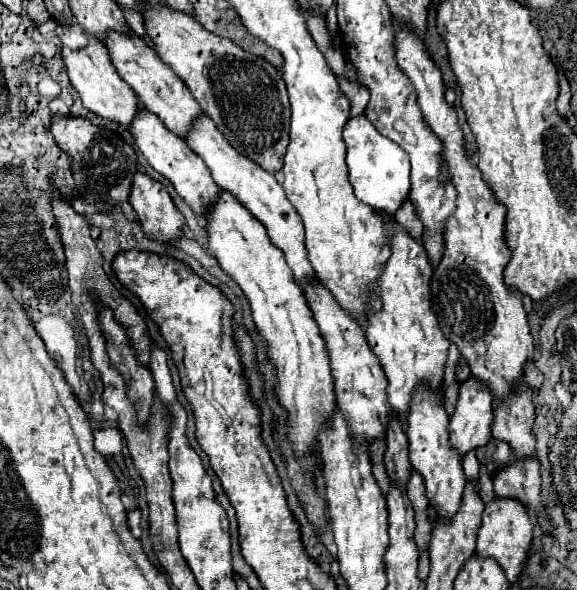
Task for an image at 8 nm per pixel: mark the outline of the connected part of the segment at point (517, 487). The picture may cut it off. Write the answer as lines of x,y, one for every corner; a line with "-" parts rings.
513,459
507,467
503,467
497,477
493,479
495,493
499,497
517,499
527,509
533,509
537,525
541,527
543,535
553,535
555,525
547,517
543,501
541,501
541,475
539,475
539,461
535,459

